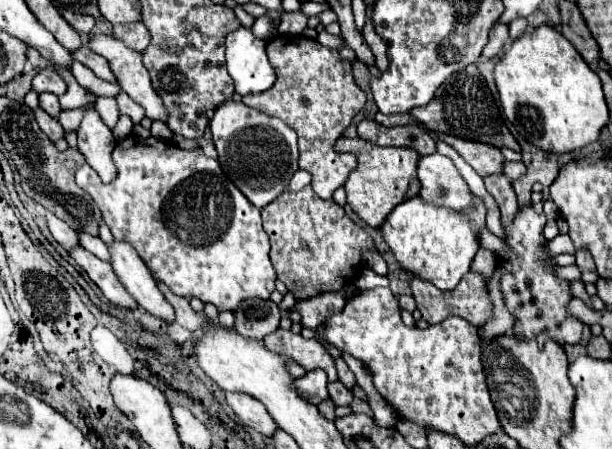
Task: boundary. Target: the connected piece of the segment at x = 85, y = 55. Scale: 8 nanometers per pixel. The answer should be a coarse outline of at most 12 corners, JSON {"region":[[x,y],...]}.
{"region":[[87,46],[73,52],[101,80],[117,84],[109,62]]}

